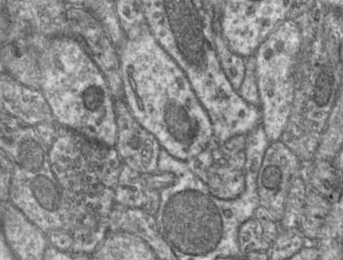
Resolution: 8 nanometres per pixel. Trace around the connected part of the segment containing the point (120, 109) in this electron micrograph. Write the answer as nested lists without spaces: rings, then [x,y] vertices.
[[[124,99],[114,100],[117,125],[115,149],[123,163],[143,176],[157,172],[161,145],[132,116]]]

